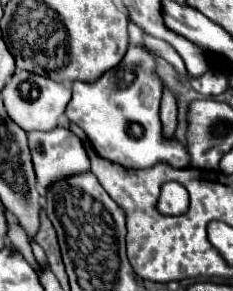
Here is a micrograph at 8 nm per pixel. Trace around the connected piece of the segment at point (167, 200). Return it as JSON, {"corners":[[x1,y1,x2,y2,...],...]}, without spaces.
{"corners":[[164,182,156,210,162,214,184,214,188,210,188,192,180,182]]}

